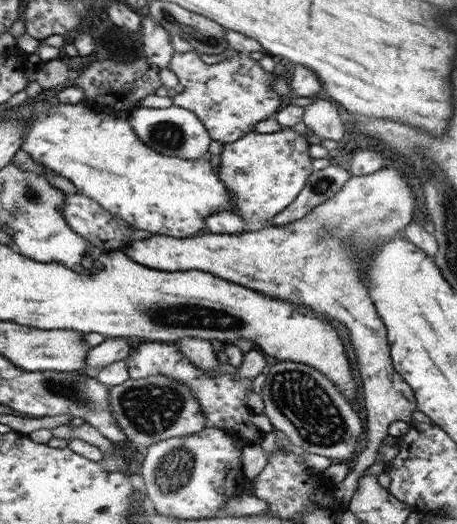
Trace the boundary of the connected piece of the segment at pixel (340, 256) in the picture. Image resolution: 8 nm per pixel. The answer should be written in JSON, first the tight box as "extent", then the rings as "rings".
{"extent":[122,168,417,508],"rings":[[[381,168],[370,175],[352,176],[331,199],[283,227],[267,225],[258,231],[206,234],[187,239],[151,234],[150,238],[133,240],[122,248],[123,253],[139,265],[159,271],[207,271],[271,299],[311,306],[349,329],[363,383],[368,443],[357,455],[346,478],[336,484],[333,494],[346,508],[365,469],[378,461],[379,446],[388,436],[389,424],[398,419],[409,424],[412,413],[417,412],[413,391],[393,367],[387,329],[363,283],[365,259],[368,260],[372,249],[383,240],[398,236],[415,217],[413,211],[415,195],[403,173],[399,169]]]}

